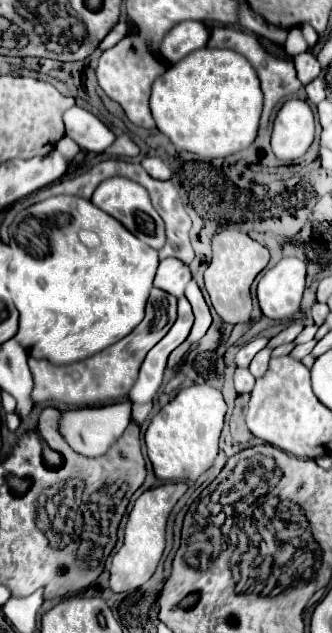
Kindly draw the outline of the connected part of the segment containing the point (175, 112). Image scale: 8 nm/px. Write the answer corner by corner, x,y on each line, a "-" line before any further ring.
198,49
156,79
152,85
150,109
158,129
180,149
206,159
228,157
248,149
262,115
264,95
260,79
248,59
232,49

